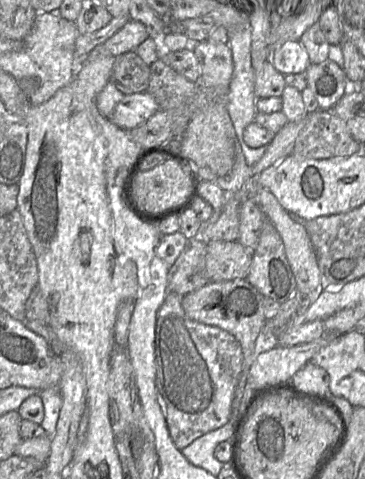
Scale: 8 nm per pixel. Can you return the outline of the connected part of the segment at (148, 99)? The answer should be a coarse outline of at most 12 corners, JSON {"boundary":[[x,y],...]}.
{"boundary":[[150,91],[127,94],[111,121],[130,131],[159,110]]}

